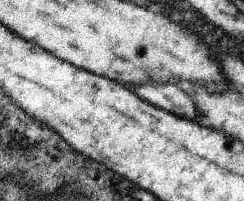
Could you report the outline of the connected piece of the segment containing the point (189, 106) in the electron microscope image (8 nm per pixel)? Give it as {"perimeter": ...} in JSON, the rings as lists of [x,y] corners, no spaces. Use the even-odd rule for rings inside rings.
{"perimeter":[[[173,83],[135,85],[133,91],[141,99],[147,99],[149,103],[155,103],[155,107],[163,108],[163,111],[169,111],[169,113],[183,117],[183,119],[197,119],[197,123],[202,122],[192,96],[187,95],[185,90],[178,85],[173,85]]]}

